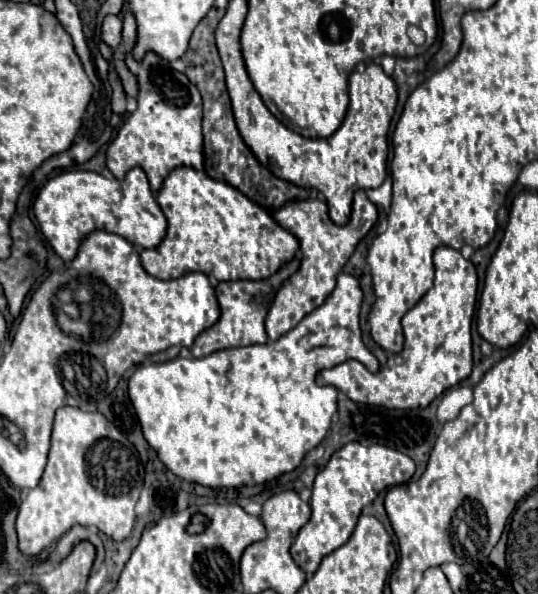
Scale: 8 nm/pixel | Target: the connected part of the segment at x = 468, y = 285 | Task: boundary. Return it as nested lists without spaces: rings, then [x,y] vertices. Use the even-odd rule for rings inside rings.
[[[440,246],[434,250],[434,268],[438,270],[438,274],[444,276],[440,276],[440,280],[434,282],[434,286],[422,296],[422,300],[404,314],[402,328],[406,342],[400,354],[392,354],[388,358],[388,364],[376,374],[372,374],[358,360],[346,360],[338,366],[320,370],[316,382],[338,388],[354,402],[408,410],[426,408],[444,390],[468,378],[473,367],[471,326],[476,311],[478,290],[476,268],[458,250],[448,246]],[[452,274],[460,274],[460,284],[448,282],[448,276]]]

